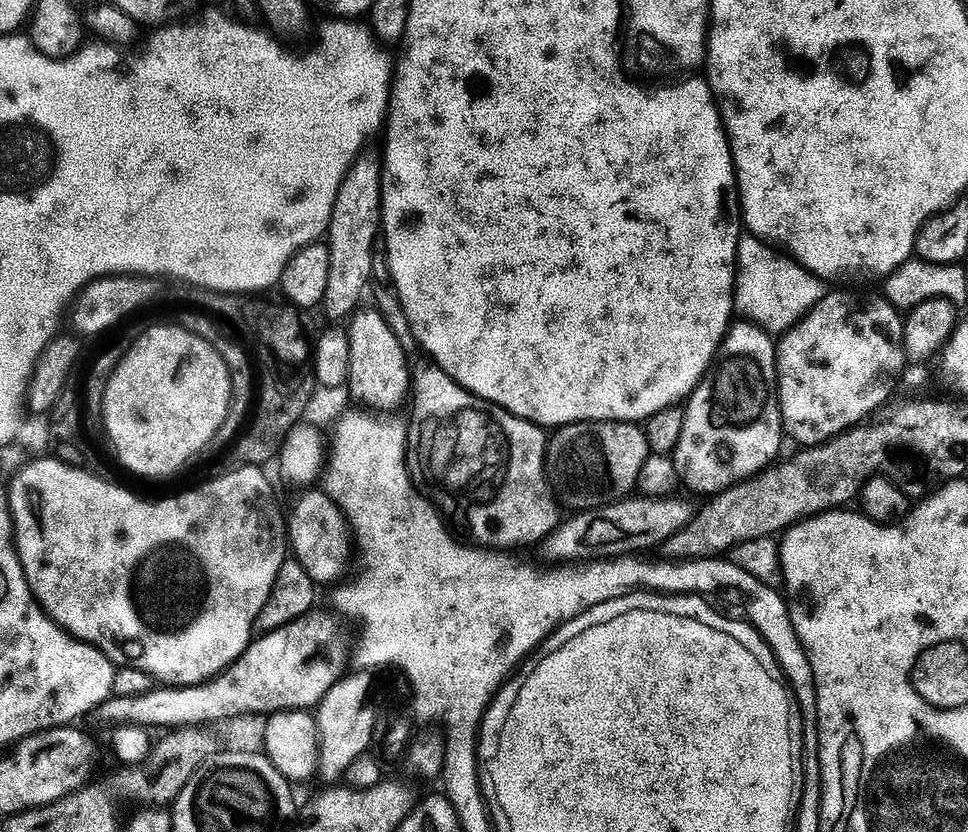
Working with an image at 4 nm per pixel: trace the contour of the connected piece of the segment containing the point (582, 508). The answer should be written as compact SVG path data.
M598 422L566 424L551 433L546 444L546 480L550 488L552 484L551 491L555 499L563 507L565 504L572 514L596 512L611 504L619 504L626 494L622 486L617 484L616 476L613 476L612 464L607 455L607 443L603 441L601 423Z

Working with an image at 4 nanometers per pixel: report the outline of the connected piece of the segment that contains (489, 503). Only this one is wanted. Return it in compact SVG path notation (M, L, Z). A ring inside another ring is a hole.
M508 484L502 498L480 498L476 504L462 501L458 510L466 510L466 518L470 518L467 535L472 535L477 545L488 550L508 550L504 548L516 548L519 544L539 545L558 527L557 501L545 492L538 490L538 496L526 496L526 488Z

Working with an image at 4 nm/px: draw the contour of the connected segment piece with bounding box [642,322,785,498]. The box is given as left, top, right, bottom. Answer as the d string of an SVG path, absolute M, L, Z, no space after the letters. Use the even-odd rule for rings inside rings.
M733 323L718 349L711 376L701 380L688 397L685 412L680 406L667 408L642 424L649 453L653 456L674 453L681 485L692 492L701 492L704 498L763 473L779 454L780 436L785 435L776 387L776 344L769 333L755 324Z

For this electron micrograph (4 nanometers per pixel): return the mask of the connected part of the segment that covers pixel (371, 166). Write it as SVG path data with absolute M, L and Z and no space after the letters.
M368 155L357 156L344 175L326 233L330 254L330 282L326 282L322 312L332 322L347 321L361 307L360 299L364 296L364 287L372 276L372 251L376 244L378 248L378 237L382 232L384 165L379 155Z

